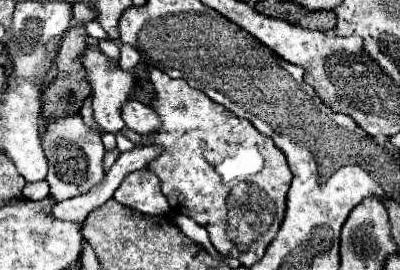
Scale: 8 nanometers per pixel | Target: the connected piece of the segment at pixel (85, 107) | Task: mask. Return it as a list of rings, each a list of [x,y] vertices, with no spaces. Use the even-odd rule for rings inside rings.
[[[86,97],[86,101],[82,103],[82,109],[80,109],[80,115],[84,117],[86,125],[90,125],[92,129],[98,129],[100,133],[104,133],[104,131],[96,125],[96,121],[94,121],[94,117],[92,117],[92,97]]]

